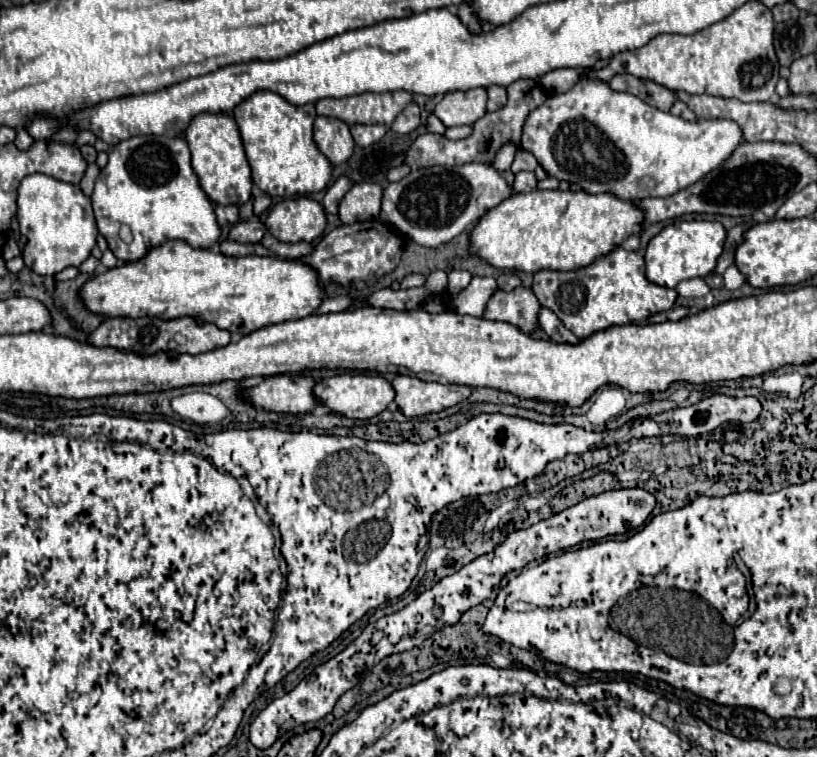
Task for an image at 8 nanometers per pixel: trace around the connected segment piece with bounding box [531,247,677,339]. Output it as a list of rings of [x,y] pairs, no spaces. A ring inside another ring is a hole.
[[[623,247],[609,251],[605,257],[597,257],[593,265],[577,271],[537,271],[531,289],[539,303],[549,307],[579,339],[611,325],[645,323],[651,315],[671,309],[677,299],[677,291],[659,287],[645,277],[645,261],[641,253],[625,251]]]

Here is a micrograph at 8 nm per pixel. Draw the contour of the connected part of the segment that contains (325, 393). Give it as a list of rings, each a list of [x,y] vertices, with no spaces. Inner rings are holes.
[[[343,373],[343,375],[333,375],[319,381],[315,385],[315,397],[319,399],[321,405],[327,405],[335,413],[341,413],[353,419],[369,419],[389,407],[389,403],[395,399],[395,389],[385,377],[375,375],[375,373],[373,375],[371,373]]]

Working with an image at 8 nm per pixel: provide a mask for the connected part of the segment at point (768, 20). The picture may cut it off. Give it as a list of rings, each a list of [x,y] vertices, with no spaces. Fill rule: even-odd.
[[[747,1],[723,21],[693,35],[657,35],[635,51],[611,57],[611,63],[587,77],[609,81],[617,73],[631,73],[655,81],[671,91],[733,97],[739,101],[769,101],[779,81],[779,61],[773,49],[775,21],[761,1]]]

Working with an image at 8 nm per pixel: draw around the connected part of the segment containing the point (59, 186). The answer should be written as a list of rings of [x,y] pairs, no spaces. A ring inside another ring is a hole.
[[[35,173],[21,181],[17,221],[21,225],[21,235],[27,237],[23,261],[39,275],[55,275],[69,265],[81,265],[95,247],[97,223],[91,199],[87,199],[77,185],[57,181],[49,175]]]

